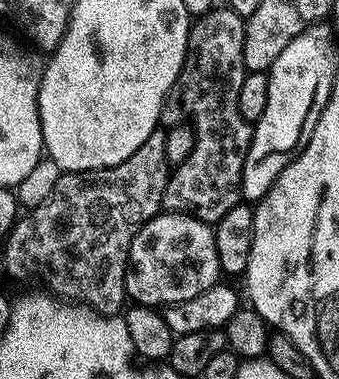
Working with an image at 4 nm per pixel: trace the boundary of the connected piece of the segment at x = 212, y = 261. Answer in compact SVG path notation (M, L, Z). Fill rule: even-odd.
M161 211L140 228L130 247L124 291L135 304L163 307L202 295L221 277L213 226L187 211Z

